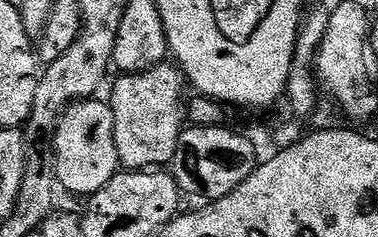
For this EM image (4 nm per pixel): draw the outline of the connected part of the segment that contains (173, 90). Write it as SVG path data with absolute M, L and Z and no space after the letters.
M163 62L154 68L149 68L147 72L122 74L117 78L119 80L115 82L110 96L108 95L108 103L112 110L114 129L116 130L119 165L131 172L165 169L174 161L178 139L184 130L184 99L182 100L184 77L181 71L173 63Z

